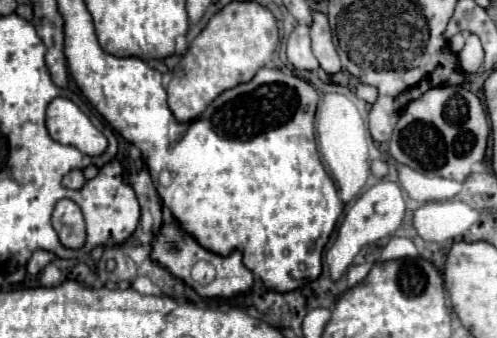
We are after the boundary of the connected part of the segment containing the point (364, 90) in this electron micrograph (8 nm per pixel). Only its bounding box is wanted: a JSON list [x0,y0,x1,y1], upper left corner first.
[357,83,377,103]

